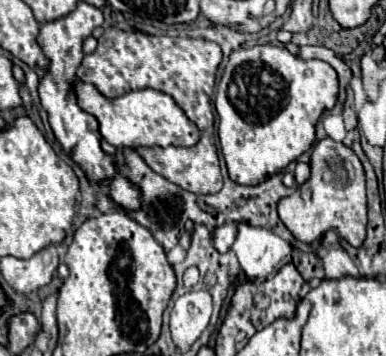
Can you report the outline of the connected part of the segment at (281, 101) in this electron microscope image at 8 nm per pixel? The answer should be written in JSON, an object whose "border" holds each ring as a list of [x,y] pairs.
{"border":[[[266,44],[238,48],[230,54],[216,92],[218,138],[228,166],[228,174],[236,184],[258,186],[266,178],[282,172],[292,160],[304,154],[314,142],[314,126],[324,110],[336,104],[338,80],[334,68],[320,60],[302,60],[282,46]]]}

